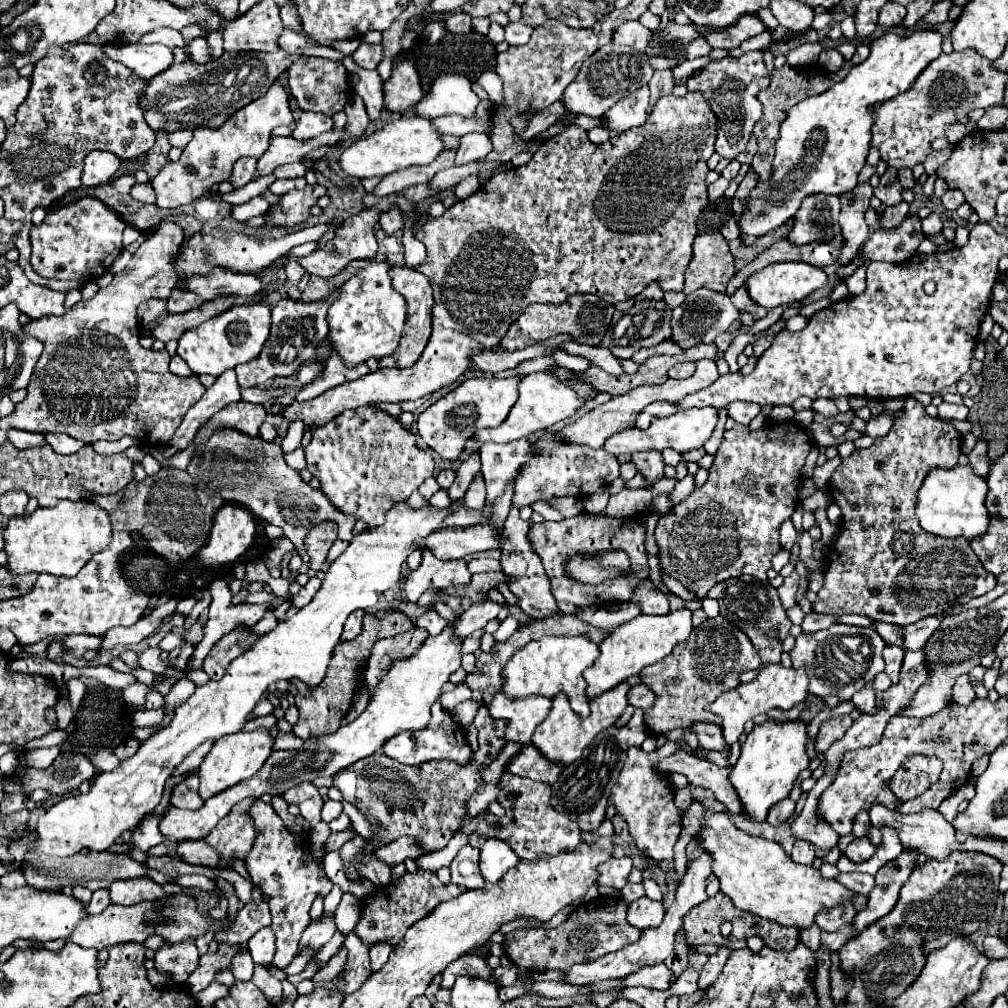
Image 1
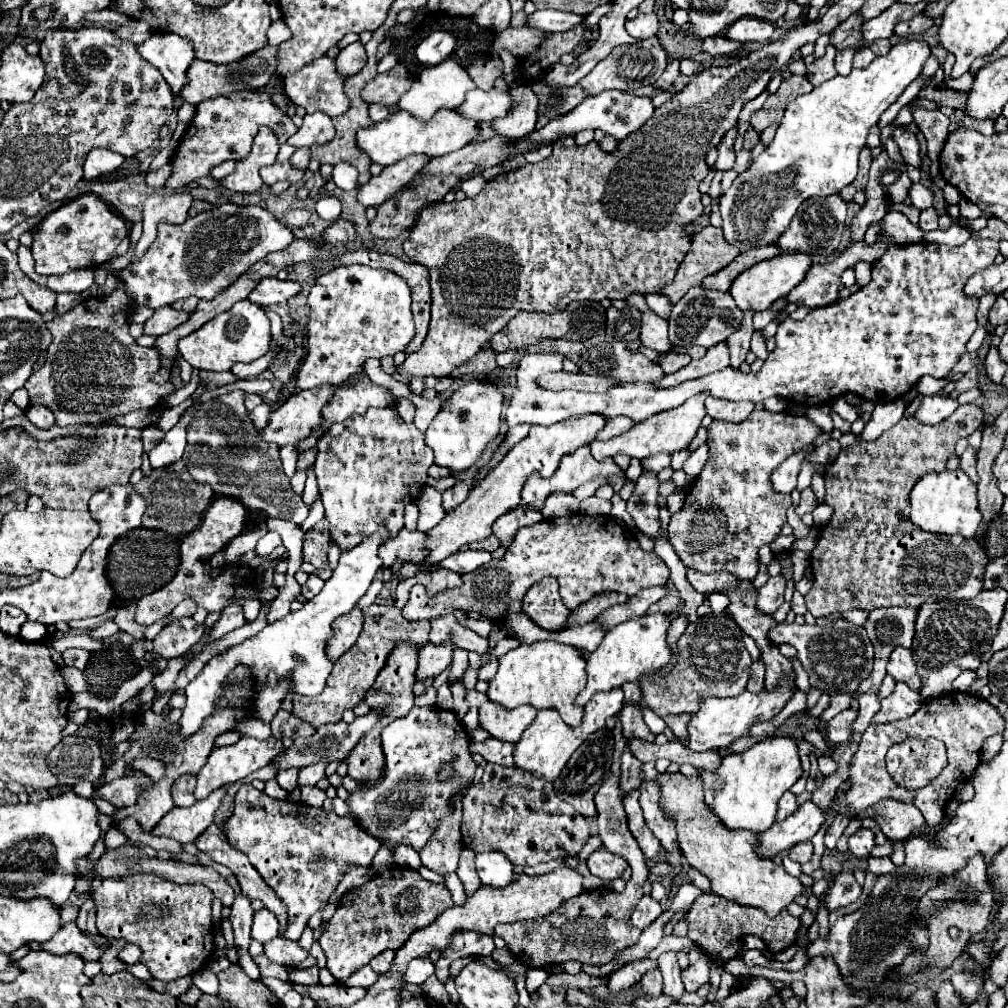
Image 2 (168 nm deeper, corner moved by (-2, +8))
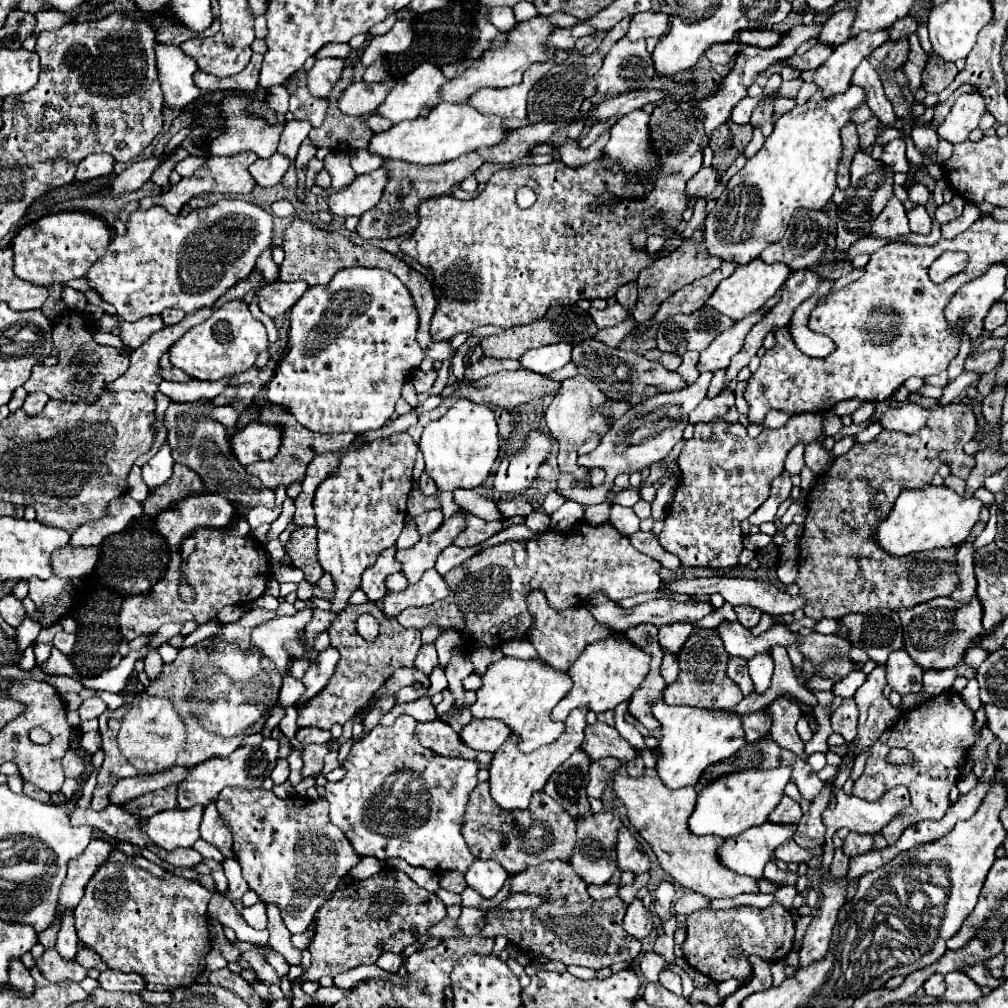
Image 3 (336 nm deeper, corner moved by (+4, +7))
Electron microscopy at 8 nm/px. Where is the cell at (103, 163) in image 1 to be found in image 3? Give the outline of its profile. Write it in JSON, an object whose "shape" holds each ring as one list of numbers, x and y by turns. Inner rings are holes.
{"shape":[[107,153,87,155,79,163,75,179,77,181,89,181,89,179,95,179,95,177,101,177,101,175,109,175,113,171,113,163,115,163,115,159]]}

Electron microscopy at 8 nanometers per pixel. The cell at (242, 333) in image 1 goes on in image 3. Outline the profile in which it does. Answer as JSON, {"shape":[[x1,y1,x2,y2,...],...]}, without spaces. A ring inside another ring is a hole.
{"shape":[[245,301,225,303,219,311,215,311,205,323,189,329,171,349,171,363,179,367,187,375,203,381,215,381,225,375,237,375,255,365,257,357,269,349,269,339,265,333,265,325,257,321]]}

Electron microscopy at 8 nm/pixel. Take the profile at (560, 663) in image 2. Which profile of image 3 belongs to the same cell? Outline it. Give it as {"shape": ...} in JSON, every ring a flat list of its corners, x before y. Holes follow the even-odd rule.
{"shape":[[503,657,489,665,483,675,483,685,477,691,477,701,471,705,473,717,479,719,499,719,511,727,513,733,521,737,521,751,529,753,539,749,541,745,553,743,563,735,565,723,555,723,551,719,553,707,571,691,571,677,565,671,559,671,547,665,541,659,513,659]]}

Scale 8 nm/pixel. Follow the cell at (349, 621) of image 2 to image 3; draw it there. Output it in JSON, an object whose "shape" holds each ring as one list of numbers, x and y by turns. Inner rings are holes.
{"shape":[[329,645,325,651,319,651,317,659,309,665,309,669,303,677,303,683,305,683,307,691,303,693,303,697,299,699,297,705,307,703,313,695,317,695,329,683,333,671,337,667,337,661,339,661,339,651,333,645]]}

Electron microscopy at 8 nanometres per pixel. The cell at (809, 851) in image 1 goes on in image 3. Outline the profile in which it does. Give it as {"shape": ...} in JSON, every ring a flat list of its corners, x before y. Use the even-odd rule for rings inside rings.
{"shape":[[787,841,783,845,779,845,775,849,775,857,785,861,785,863,801,863,801,861,809,861,817,855,821,855,823,849,821,847,815,847,815,849,803,849,799,847,795,841]]}

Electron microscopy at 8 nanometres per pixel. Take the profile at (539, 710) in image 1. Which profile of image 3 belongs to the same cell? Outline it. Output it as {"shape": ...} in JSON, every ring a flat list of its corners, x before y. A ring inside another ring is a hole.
{"shape":[[473,717,473,721,461,731,461,739,477,749,477,751,489,751,495,753,511,735,511,729,507,729,507,725,503,725,503,721,499,719,477,719]]}

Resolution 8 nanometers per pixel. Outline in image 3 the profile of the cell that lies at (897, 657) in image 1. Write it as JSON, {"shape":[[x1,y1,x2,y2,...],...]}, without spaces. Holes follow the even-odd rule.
{"shape":[[905,649,891,653,887,659,887,683,893,691,907,695,907,693,919,693,923,683,923,669,911,661]]}

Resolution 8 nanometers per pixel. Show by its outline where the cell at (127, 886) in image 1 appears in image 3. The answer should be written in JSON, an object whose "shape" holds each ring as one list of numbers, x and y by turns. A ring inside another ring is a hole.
{"shape":[[103,863,93,879,85,887,85,895,75,909,75,929,83,945,95,949,109,969,123,973,139,973,147,981,149,991,175,991,183,985,195,983,195,979,205,971,205,955,211,949,209,943,209,917,207,903,211,893,197,881,183,877,161,879,151,875,141,867,125,867,121,875,121,863],[121,911,135,923,121,923]]}

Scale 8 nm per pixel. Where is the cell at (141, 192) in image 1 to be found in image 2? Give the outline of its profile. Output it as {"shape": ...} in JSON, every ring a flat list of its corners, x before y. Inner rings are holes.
{"shape":[[165,164,165,166,161,166,161,168,157,168,157,170,151,170,149,174,147,174,147,184,151,186,151,188,155,188,155,190,161,190,163,186,165,186,165,182,167,182,167,178,171,176,171,172,173,172,173,168,169,166,169,164]]}

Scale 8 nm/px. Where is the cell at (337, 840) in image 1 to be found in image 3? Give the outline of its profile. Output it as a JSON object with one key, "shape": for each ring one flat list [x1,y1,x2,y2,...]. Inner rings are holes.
{"shape":[[227,787,223,789,223,793,219,793,217,809,221,819,231,829,233,853,243,869,243,879,249,883,249,889,253,889,259,895,259,899,275,901,279,905,285,927,293,935,303,933,311,925,315,913,337,889,339,879,347,875,361,861,359,853,351,849,351,843,347,841,343,831,329,821,327,799,317,799,317,801,305,797,277,799,273,791,263,791,263,789,245,791,245,789]]}

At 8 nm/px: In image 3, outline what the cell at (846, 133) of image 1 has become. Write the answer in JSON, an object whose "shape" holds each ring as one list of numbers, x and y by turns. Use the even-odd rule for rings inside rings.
{"shape":[[849,85,845,93,839,93,835,97,823,97,821,89,803,105,795,105,789,113,785,113,777,123,773,133,765,139,765,145,757,155,747,159,745,167,731,177,731,181,725,185,725,191,715,203,715,209,709,211,705,221,705,245,711,255,717,255,725,261,737,261,741,265,753,261,759,257,759,253,769,245,779,241,787,227,793,211,797,207,807,209,823,209,837,185,837,167,843,153,841,143,841,129,851,121,853,109,863,105,867,101,867,93,859,85]]}

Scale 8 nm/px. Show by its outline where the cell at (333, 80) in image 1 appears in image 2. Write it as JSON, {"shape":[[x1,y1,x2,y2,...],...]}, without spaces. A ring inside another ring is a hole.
{"shape":[[321,56,309,64,309,68,303,68,301,72,285,78,285,92,289,100,301,108,305,108,307,114,313,112,325,112,327,116,335,118,347,112,349,98,343,92,343,80,337,76,337,70,333,68,333,60,327,56]]}

